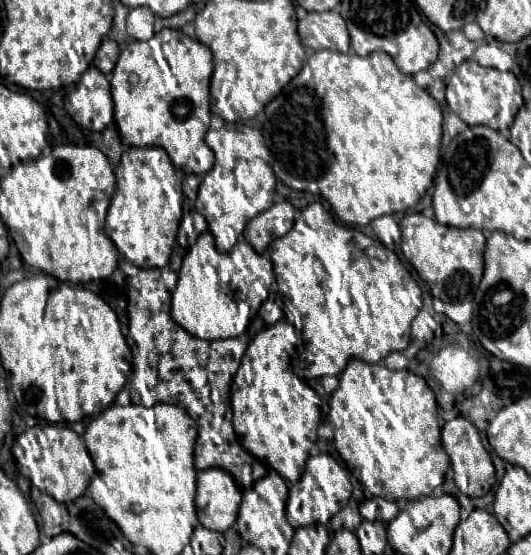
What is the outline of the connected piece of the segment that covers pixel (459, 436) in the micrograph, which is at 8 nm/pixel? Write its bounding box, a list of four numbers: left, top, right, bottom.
[442,416,496,498]

